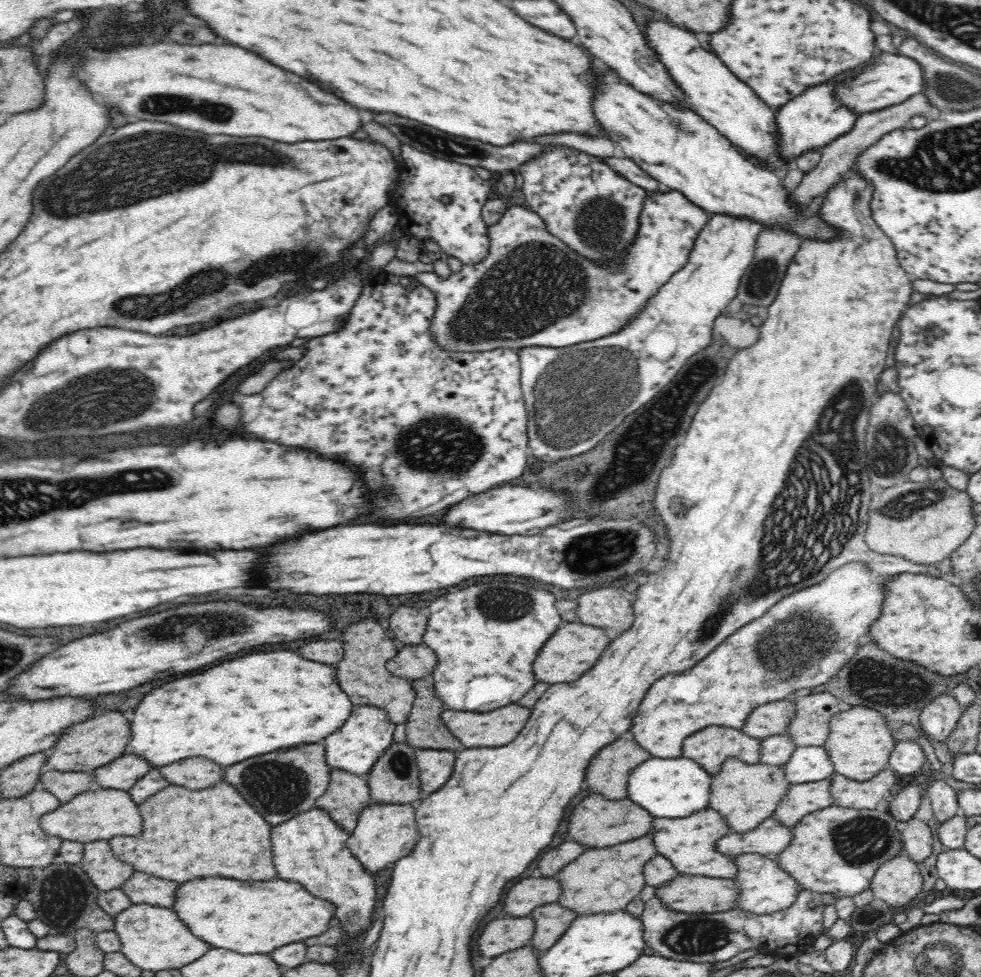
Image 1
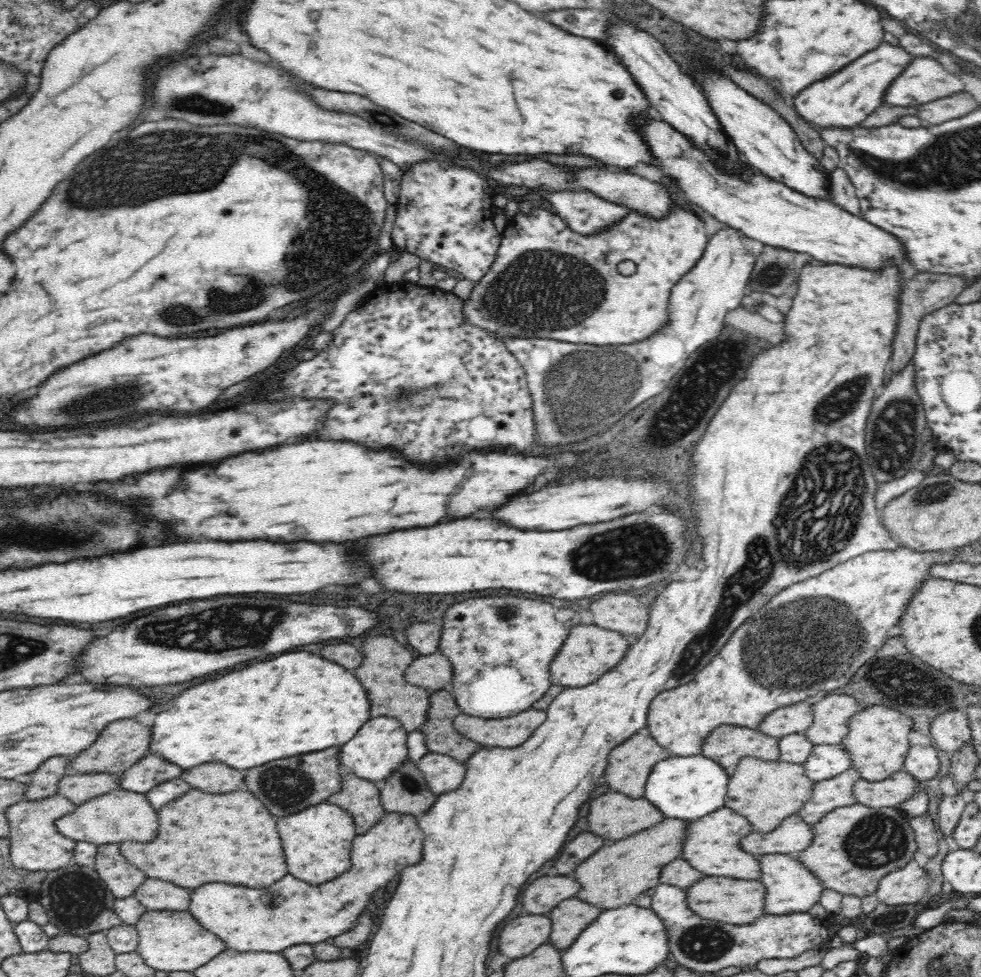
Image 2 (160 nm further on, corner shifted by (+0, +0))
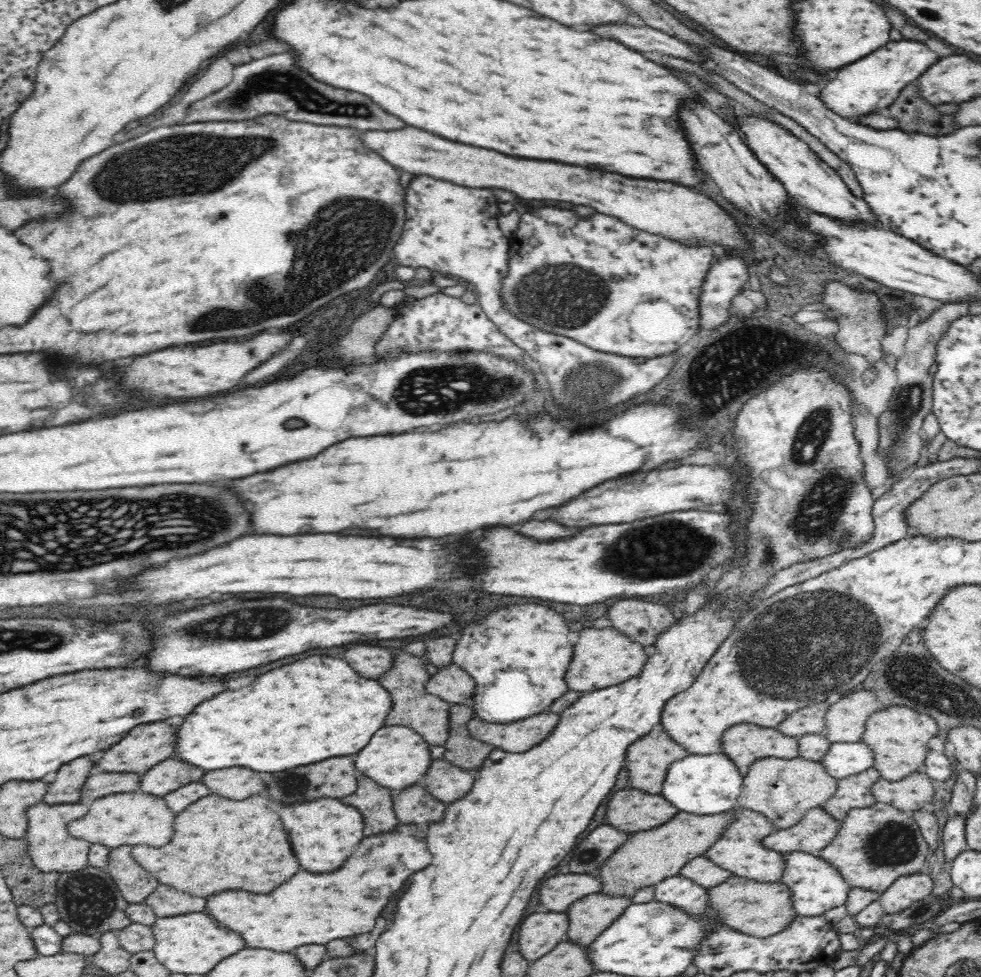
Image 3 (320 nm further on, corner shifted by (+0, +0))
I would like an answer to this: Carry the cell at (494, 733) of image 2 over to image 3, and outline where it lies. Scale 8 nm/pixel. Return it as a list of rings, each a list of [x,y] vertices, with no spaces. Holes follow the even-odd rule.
[[[549,712],[508,724],[488,723],[476,718],[469,722],[469,731],[474,738],[486,744],[520,753],[544,742],[560,720],[560,715]]]

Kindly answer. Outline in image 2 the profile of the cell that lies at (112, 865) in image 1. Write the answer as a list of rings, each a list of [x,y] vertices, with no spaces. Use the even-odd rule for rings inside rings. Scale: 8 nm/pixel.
[[[119,844],[98,845],[94,868],[116,899],[132,896],[148,878],[122,856]]]

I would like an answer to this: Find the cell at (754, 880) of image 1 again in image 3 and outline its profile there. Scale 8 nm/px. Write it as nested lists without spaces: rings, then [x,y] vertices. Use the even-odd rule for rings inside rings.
[[[793,852],[784,855],[786,866],[781,881],[792,891],[792,904],[796,914],[822,916],[827,910],[845,904],[852,886],[849,886],[835,866],[828,864],[818,854]]]

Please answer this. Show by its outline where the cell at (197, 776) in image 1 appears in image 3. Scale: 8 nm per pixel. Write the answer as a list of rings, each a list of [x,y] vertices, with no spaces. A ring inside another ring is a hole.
[[[241,766],[206,771],[202,783],[212,793],[238,801],[258,792],[266,792],[264,778],[258,772]]]

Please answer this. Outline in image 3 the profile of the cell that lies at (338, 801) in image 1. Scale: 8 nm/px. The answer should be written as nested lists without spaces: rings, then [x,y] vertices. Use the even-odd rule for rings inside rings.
[[[358,774],[358,786],[354,794],[341,798],[348,806],[357,808],[364,817],[364,836],[393,831],[399,820],[393,809],[393,790],[377,785],[364,774]]]

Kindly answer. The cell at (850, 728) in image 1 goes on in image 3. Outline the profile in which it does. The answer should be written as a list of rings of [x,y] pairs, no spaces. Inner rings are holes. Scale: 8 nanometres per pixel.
[[[904,706],[886,707],[866,722],[863,741],[875,754],[873,768],[882,775],[882,779],[898,782],[908,778],[909,774],[922,770],[926,755],[931,749],[931,738],[939,733],[939,726],[934,718]]]

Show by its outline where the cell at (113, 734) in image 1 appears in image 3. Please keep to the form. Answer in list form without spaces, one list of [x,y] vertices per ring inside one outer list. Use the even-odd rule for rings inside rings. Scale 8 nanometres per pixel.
[[[154,722],[154,724],[144,724],[134,728],[132,732],[124,735],[120,742],[112,748],[104,751],[97,758],[96,768],[104,768],[105,772],[134,772],[140,776],[146,774],[153,766],[164,762],[164,759],[176,757],[176,726],[168,726],[164,722]]]

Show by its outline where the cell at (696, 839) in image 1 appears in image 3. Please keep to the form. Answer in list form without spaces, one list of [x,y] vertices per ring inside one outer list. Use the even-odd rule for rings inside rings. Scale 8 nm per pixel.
[[[738,809],[737,819],[729,829],[705,852],[705,855],[718,866],[723,866],[728,872],[756,882],[778,882],[783,877],[786,861],[785,855],[777,850],[764,846],[763,840],[769,834],[778,830],[767,816],[756,811]]]

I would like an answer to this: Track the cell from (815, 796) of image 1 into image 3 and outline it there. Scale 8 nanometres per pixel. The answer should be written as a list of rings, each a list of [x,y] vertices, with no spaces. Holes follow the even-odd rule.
[[[869,768],[838,782],[838,790],[824,804],[823,809],[841,821],[849,810],[864,808],[878,803],[872,794],[872,786],[876,786],[882,775],[875,768]]]

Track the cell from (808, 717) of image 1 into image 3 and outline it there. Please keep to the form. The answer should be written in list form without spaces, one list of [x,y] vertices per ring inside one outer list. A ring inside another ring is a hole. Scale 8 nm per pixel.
[[[871,690],[852,691],[830,706],[823,734],[829,742],[860,742],[872,714],[886,708]]]

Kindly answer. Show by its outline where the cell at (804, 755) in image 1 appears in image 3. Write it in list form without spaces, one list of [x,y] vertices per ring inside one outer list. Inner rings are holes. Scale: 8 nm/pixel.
[[[862,740],[860,742],[832,743],[821,763],[832,777],[840,780],[873,768],[874,761],[873,750]]]

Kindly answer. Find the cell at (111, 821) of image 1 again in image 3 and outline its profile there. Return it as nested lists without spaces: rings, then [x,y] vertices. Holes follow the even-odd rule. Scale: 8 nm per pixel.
[[[141,791],[118,793],[93,799],[88,807],[88,814],[68,824],[68,830],[72,836],[91,844],[103,844],[110,849],[124,845],[161,847],[172,840],[175,812],[170,810],[164,797]]]

